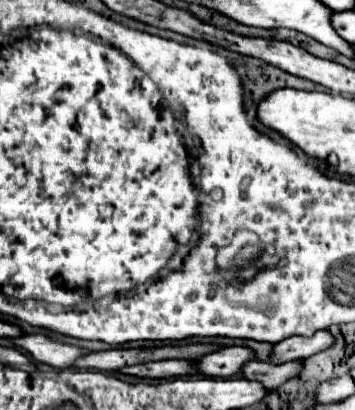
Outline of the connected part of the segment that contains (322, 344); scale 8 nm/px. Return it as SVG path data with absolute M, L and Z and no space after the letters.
M317 331L313 337L287 337L273 345L273 351L269 355L269 363L279 365L295 359L305 359L321 349L327 349L333 343L333 337L329 331Z

